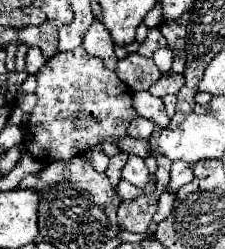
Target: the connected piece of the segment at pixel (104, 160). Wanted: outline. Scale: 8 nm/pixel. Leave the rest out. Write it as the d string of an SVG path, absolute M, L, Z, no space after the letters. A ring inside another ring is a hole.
M100 145L96 149L90 149L84 155L90 159L90 163L92 163L92 167L96 167L96 171L106 171L106 167L108 167L108 155L102 151Z

